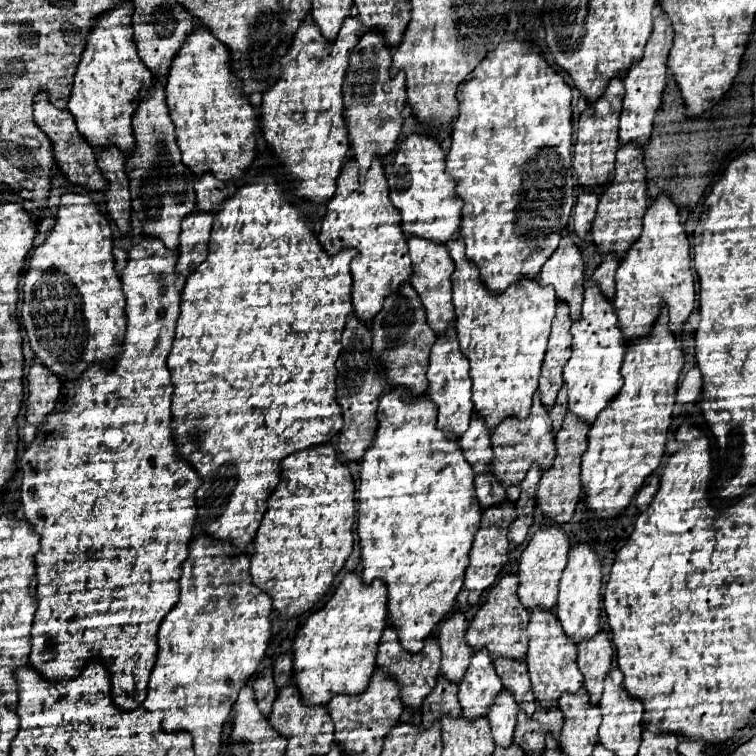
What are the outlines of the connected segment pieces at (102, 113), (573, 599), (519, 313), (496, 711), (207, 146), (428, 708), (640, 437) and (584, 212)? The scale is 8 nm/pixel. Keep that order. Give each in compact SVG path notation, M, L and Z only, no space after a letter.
M122 2L118 8L98 18L88 36L88 46L82 54L82 62L78 64L76 82L68 100L68 110L76 120L78 132L92 148L106 148L106 144L114 144L114 148L122 148L124 154L134 152L134 108L138 108L138 100L146 100L146 96L150 96L150 84L154 82L154 74L136 52L132 38L132 12L128 16L128 8L132 8L132 2Z
M578 544L568 554L568 566L560 580L560 596L556 606L556 618L560 620L564 634L574 644L588 640L600 630L600 588L602 588L602 566L596 552L588 544Z
M454 238L446 244L450 248L450 256L456 264L452 274L452 292L456 306L456 334L460 340L462 354L470 360L470 376L472 376L472 402L478 416L486 420L486 426L494 430L502 420L514 416L524 420L532 408L532 396L538 388L540 368L546 352L546 342L550 336L550 324L556 310L556 294L550 286L540 286L538 280L520 280L512 284L502 296L494 296L486 292L484 284L478 278L478 268L466 260L464 256L464 240Z
M500 692L494 700L494 706L488 712L488 722L492 728L492 736L496 746L508 748L512 744L512 734L516 726L516 716L518 716L518 704L510 696L510 692Z
M198 26L188 36L174 58L166 82L166 104L176 126L182 164L186 164L194 176L210 172L218 180L230 182L250 168L256 156L254 132L258 122L254 108L242 94L242 84L232 72L230 52L220 40L214 40L214 34L204 26Z
M440 676L436 688L424 700L424 706L422 706L422 722L424 722L424 726L428 726L428 722L440 720L444 714L458 716L462 712L462 708L458 704L456 694L458 694L458 686Z
M660 314L658 322L654 324L652 332L646 338L630 342L626 348L624 364L622 364L622 378L624 386L620 394L610 402L608 408L600 412L596 422L590 426L588 432L588 450L582 456L582 486L586 494L586 506L596 514L600 520L614 520L620 512L630 504L634 494L642 488L644 480L660 466L662 456L666 452L666 438L668 428L672 422L672 410L676 404L676 388L678 378L684 366L684 352L680 348L680 338L670 334L668 330L668 314Z
M584 190L580 196L578 196L578 202L574 206L574 232L584 240L590 226L592 226L592 220L594 220L594 214L596 214L596 206L598 206L598 196L590 190Z

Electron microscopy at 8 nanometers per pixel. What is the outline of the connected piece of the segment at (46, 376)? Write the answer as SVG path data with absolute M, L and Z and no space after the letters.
M34 364L28 376L28 402L26 402L26 422L40 428L46 422L46 416L54 410L60 380L44 364Z

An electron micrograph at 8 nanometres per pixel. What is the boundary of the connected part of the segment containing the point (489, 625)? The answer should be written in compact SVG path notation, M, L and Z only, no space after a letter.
M500 576L496 586L490 588L486 602L476 612L474 620L470 622L470 628L466 632L466 642L478 650L486 648L490 652L490 658L512 658L512 660L526 660L529 636L527 625L530 619L529 612L518 600L518 576Z

